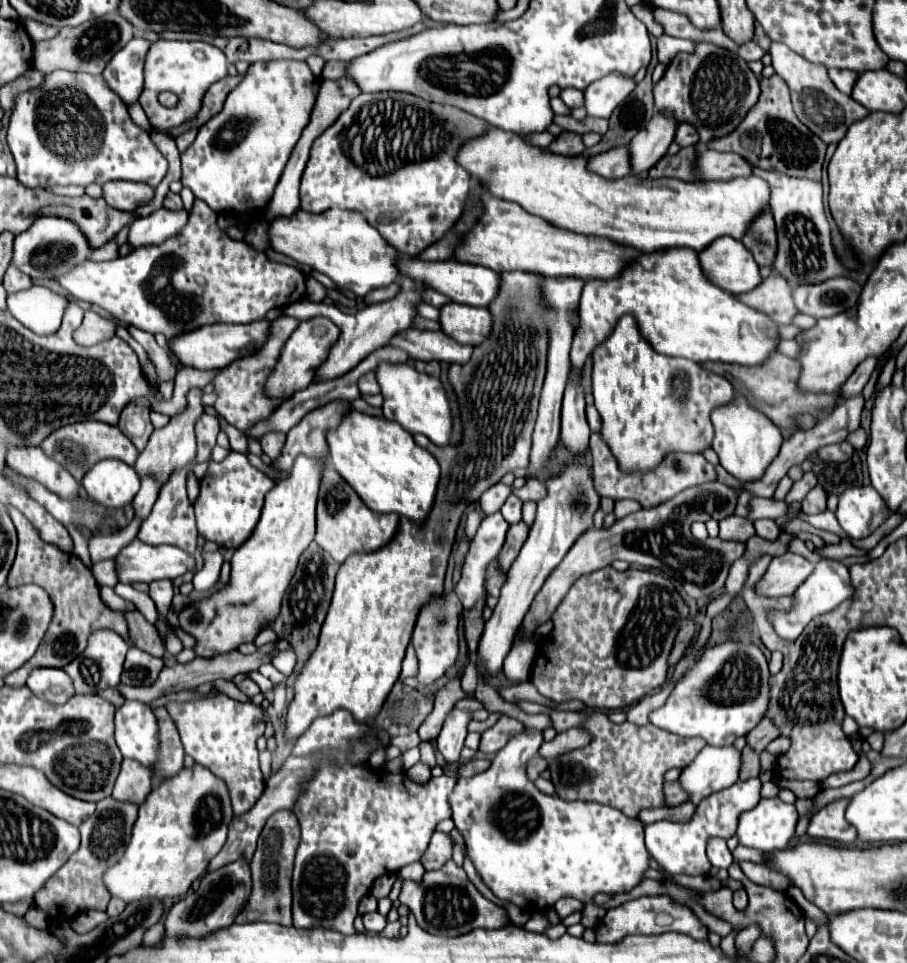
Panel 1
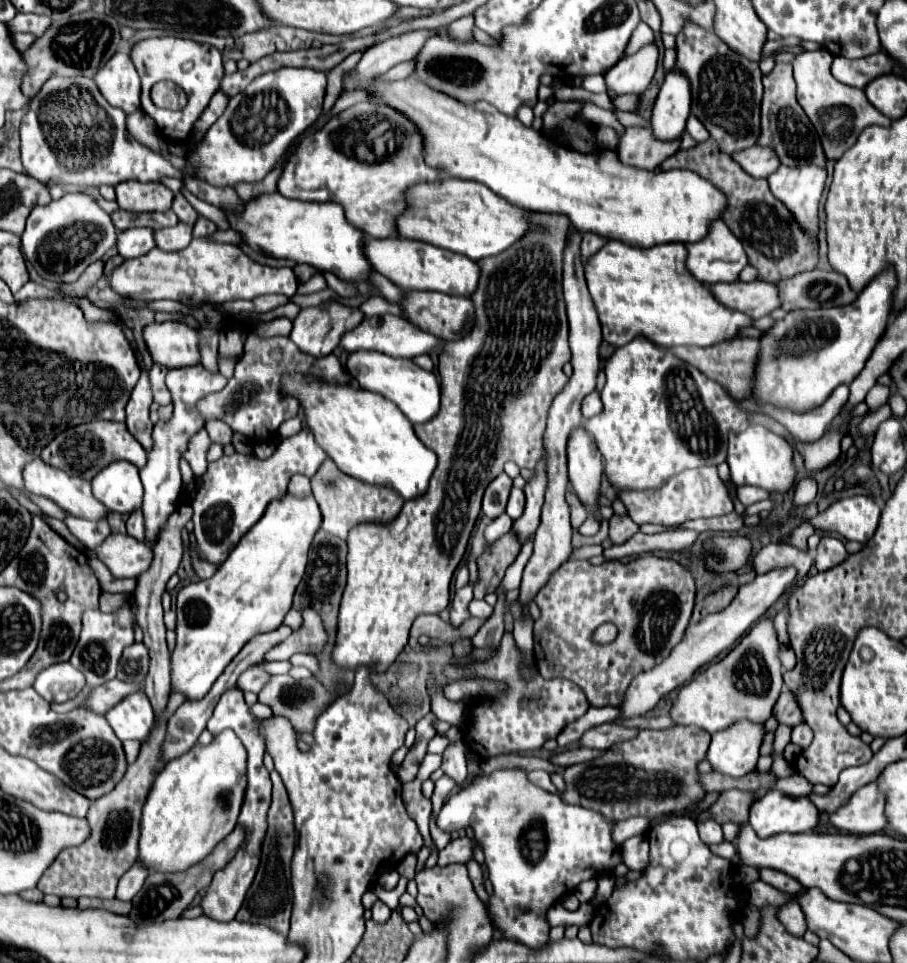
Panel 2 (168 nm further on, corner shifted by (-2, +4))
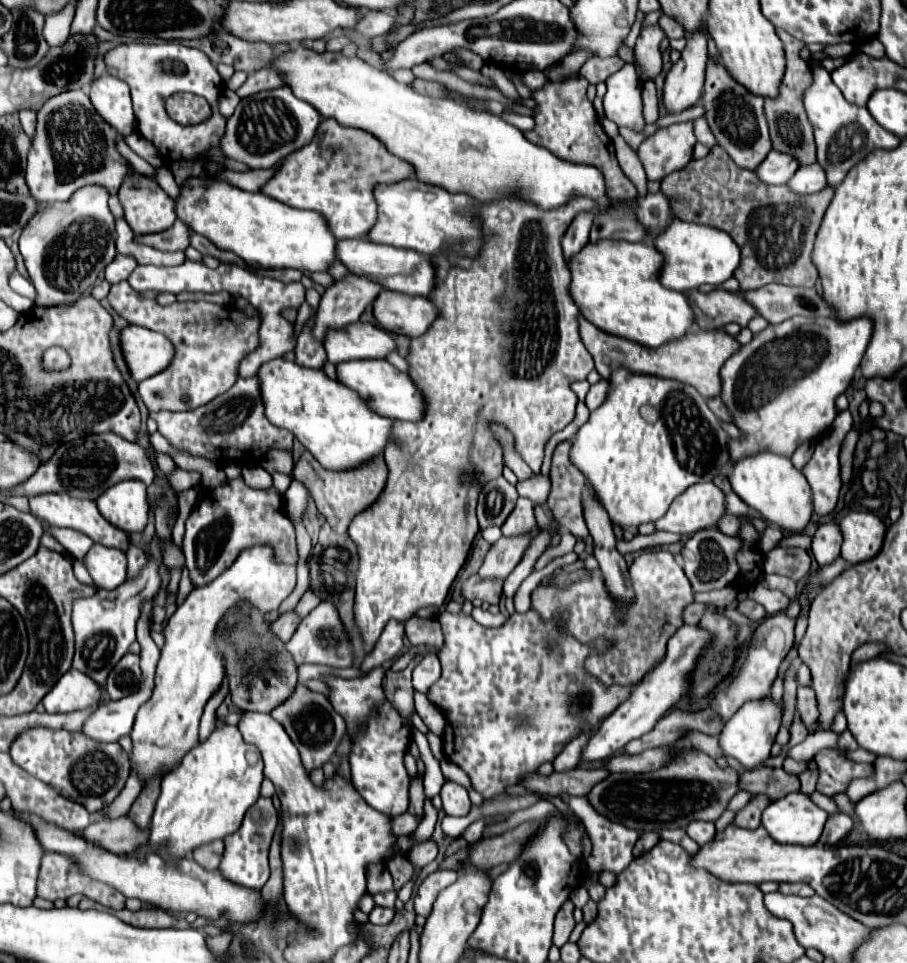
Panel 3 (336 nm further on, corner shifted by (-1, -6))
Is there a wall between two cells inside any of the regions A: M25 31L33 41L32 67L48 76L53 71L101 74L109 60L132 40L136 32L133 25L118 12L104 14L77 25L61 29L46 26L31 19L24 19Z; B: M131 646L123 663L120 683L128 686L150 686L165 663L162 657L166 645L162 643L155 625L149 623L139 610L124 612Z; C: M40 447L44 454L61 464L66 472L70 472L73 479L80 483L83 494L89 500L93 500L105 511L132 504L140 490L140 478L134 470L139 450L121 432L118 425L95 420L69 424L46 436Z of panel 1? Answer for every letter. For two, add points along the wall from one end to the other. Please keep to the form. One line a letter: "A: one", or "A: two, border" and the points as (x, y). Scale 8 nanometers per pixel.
A: two, border (60, 30), (49, 39), (33, 41)
B: two, border (131, 646), (134, 645), (161, 658)
C: two, border (133, 467), (120, 459), (101, 459), (81, 478), (81, 482)

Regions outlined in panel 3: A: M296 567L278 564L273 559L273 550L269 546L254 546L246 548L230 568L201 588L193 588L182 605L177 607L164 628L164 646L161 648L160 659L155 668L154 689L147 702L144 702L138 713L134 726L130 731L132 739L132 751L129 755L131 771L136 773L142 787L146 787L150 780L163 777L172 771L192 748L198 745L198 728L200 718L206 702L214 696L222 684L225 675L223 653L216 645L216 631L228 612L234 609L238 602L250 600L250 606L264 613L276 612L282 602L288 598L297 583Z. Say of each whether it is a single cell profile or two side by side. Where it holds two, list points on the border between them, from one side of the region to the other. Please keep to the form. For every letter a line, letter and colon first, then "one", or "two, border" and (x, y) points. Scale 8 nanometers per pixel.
A: one

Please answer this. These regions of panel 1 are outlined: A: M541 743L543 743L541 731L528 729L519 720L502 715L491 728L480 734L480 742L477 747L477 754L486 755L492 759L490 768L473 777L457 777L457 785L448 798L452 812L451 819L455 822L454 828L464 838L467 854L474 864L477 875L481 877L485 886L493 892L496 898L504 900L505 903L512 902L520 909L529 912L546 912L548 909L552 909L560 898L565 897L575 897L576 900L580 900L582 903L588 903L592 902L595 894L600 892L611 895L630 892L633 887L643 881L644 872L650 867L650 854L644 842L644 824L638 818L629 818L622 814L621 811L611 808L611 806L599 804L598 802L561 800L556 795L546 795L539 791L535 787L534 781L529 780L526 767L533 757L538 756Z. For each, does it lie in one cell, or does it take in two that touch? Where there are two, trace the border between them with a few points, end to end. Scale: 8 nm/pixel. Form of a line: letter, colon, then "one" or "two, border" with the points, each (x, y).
A: two, border (527, 728), (524, 731), (518, 732), (499, 751), (490, 757)

